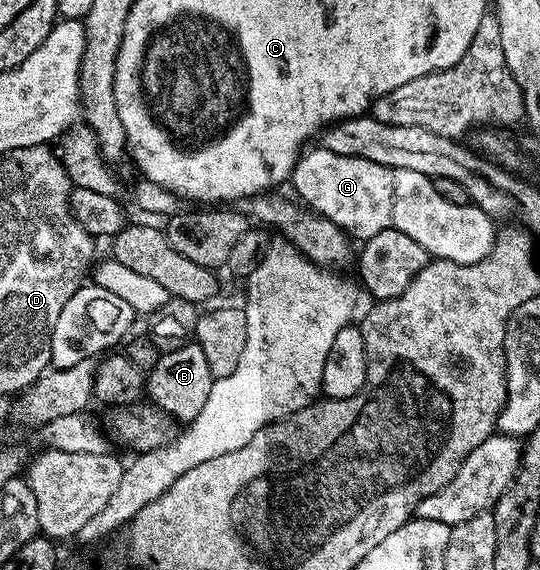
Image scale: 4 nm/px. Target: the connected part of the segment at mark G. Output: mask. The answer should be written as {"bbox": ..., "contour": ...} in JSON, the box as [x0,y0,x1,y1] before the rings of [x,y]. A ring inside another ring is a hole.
{"bbox":[290,146,498,264],"contour":[[[319,146],[313,147],[313,152],[305,151],[290,170],[290,184],[296,187],[295,195],[311,211],[318,216],[324,216],[330,222],[337,224],[349,237],[363,242],[378,234],[378,230],[402,230],[402,234],[410,234],[414,242],[426,249],[429,257],[437,260],[449,260],[459,264],[482,262],[490,254],[496,244],[498,231],[493,217],[475,204],[451,204],[438,194],[435,183],[429,177],[418,174],[418,170],[402,170],[394,166],[378,166],[378,162],[370,162],[366,158],[334,154]]]}

